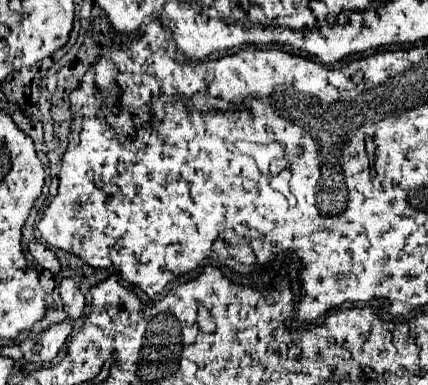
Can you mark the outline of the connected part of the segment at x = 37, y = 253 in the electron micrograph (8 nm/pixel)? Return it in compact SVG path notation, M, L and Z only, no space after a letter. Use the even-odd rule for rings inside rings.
M33 239L33 241L29 243L29 253L35 257L35 261L37 261L43 269L47 269L47 271L51 271L51 273L59 273L59 269L61 269L59 259L57 259L57 255L55 255L45 243Z

